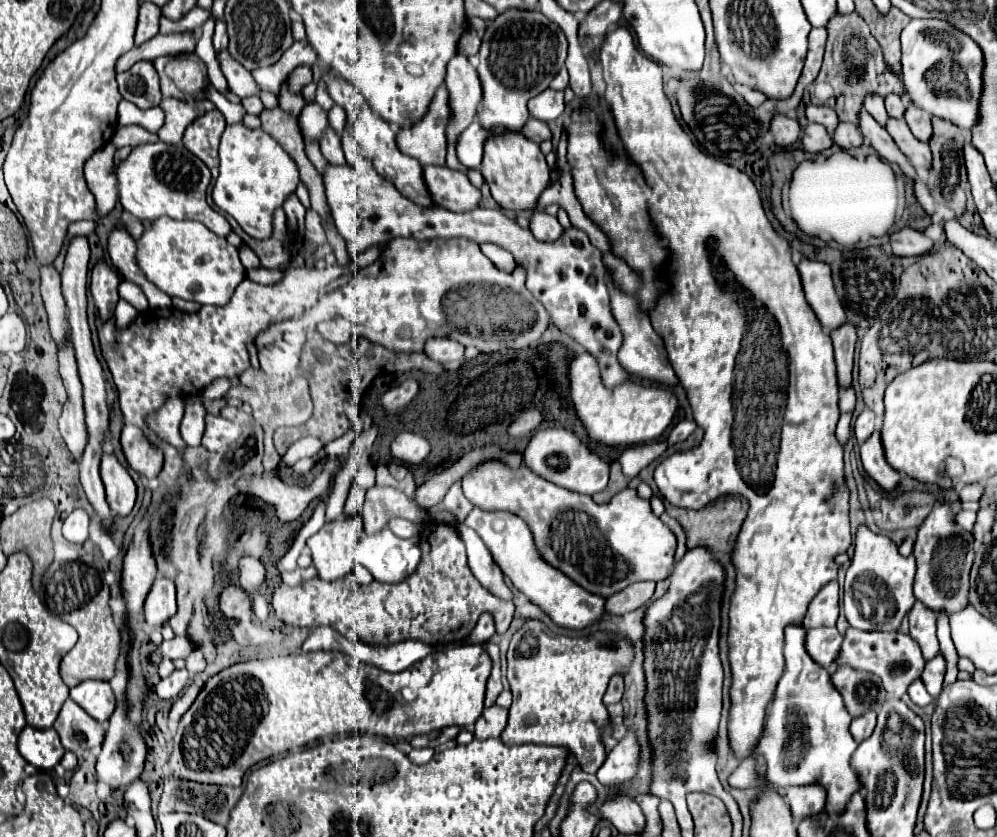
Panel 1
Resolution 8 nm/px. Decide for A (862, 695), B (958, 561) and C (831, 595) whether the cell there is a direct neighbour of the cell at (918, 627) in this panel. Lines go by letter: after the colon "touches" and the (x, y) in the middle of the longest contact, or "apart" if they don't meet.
A: apart
B: touches (926, 606)
C: apart

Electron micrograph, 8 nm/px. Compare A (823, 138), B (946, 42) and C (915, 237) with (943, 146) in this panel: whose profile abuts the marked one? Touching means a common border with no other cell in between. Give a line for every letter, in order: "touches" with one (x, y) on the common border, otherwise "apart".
A: apart
B: touches (950, 121)
C: apart

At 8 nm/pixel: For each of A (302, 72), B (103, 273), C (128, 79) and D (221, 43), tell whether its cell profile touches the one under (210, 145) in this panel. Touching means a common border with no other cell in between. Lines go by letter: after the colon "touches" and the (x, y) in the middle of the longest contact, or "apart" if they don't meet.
A: apart
B: apart
C: apart
D: apart

